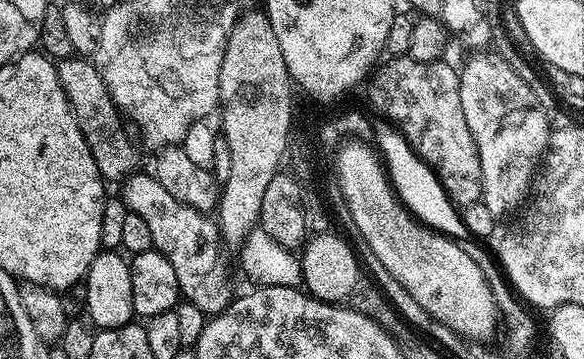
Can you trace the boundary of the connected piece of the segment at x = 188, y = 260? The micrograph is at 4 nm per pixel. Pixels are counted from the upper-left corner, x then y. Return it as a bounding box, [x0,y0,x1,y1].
[118,172,230,316]

